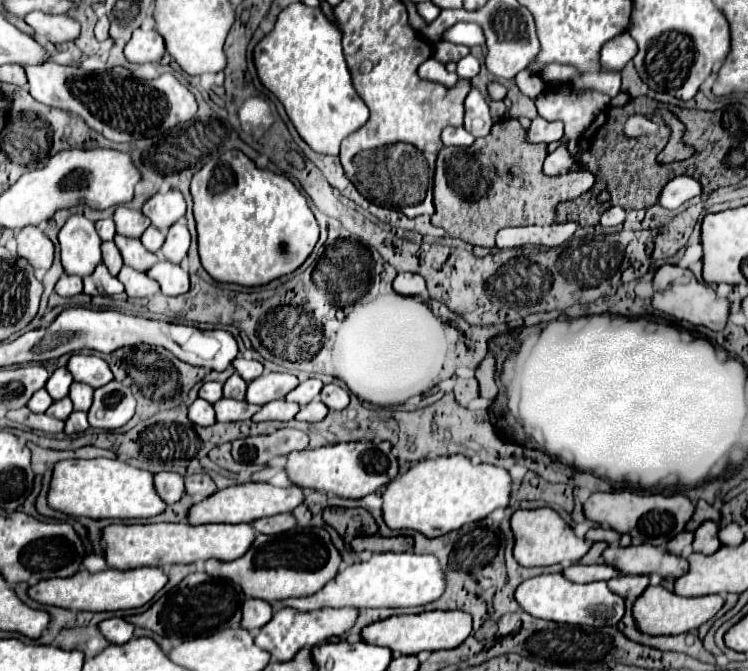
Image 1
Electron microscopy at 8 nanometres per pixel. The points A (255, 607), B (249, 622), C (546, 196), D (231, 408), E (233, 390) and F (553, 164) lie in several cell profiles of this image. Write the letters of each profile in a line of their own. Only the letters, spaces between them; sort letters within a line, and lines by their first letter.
A B
C
D
E
F

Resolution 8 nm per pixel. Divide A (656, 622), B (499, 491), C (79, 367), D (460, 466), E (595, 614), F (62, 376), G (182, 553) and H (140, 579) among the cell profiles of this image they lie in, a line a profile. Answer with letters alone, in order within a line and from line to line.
A
B D
C
E
F
G
H

